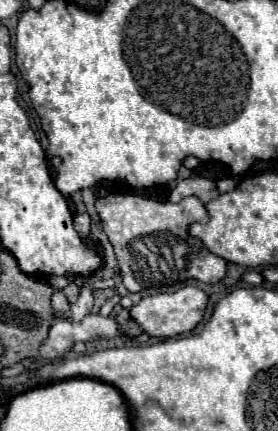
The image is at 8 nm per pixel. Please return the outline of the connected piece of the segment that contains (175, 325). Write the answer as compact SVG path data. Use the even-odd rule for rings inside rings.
M184 286L176 292L142 298L136 306L130 308L130 314L144 328L146 334L156 338L174 338L178 334L192 332L202 322L206 306L208 306L208 294L204 290L200 290L198 286Z

